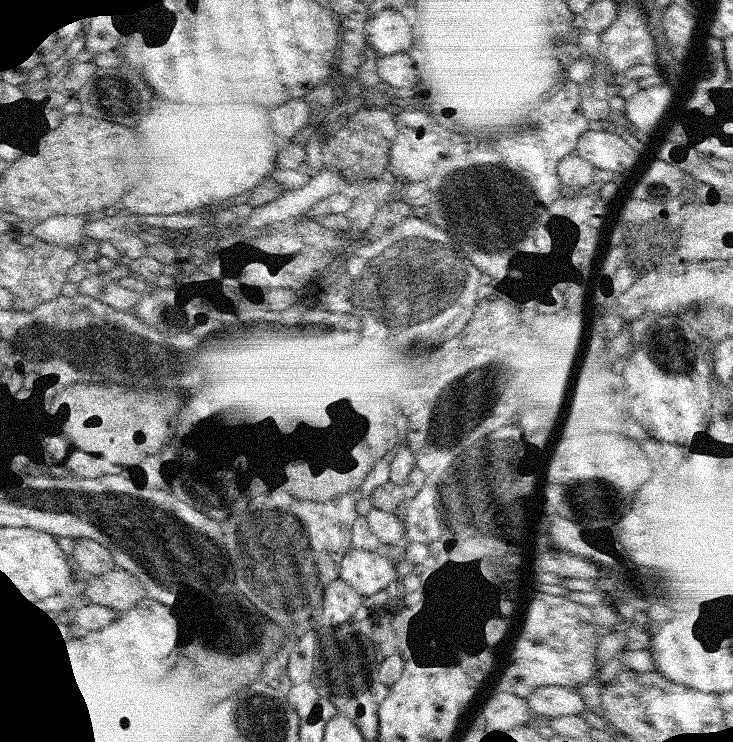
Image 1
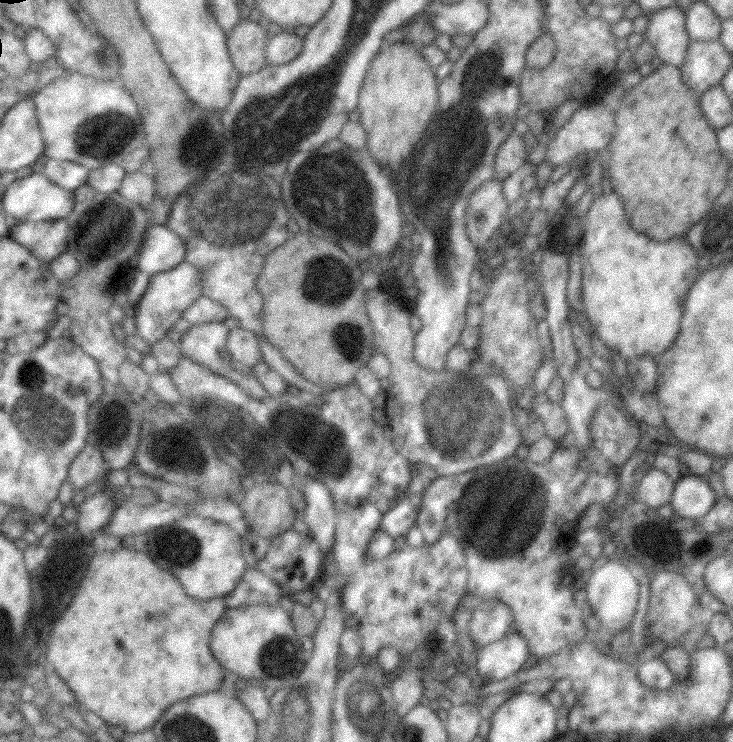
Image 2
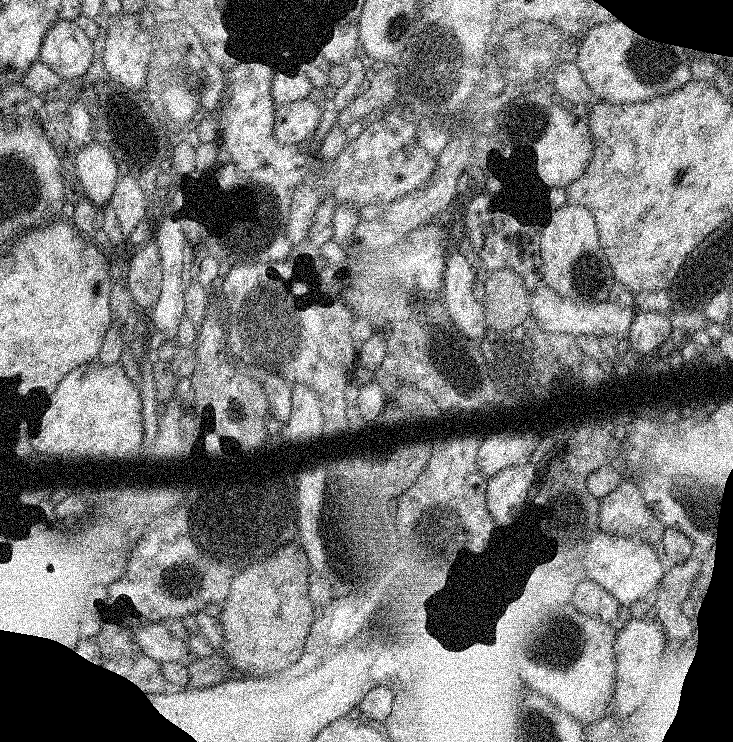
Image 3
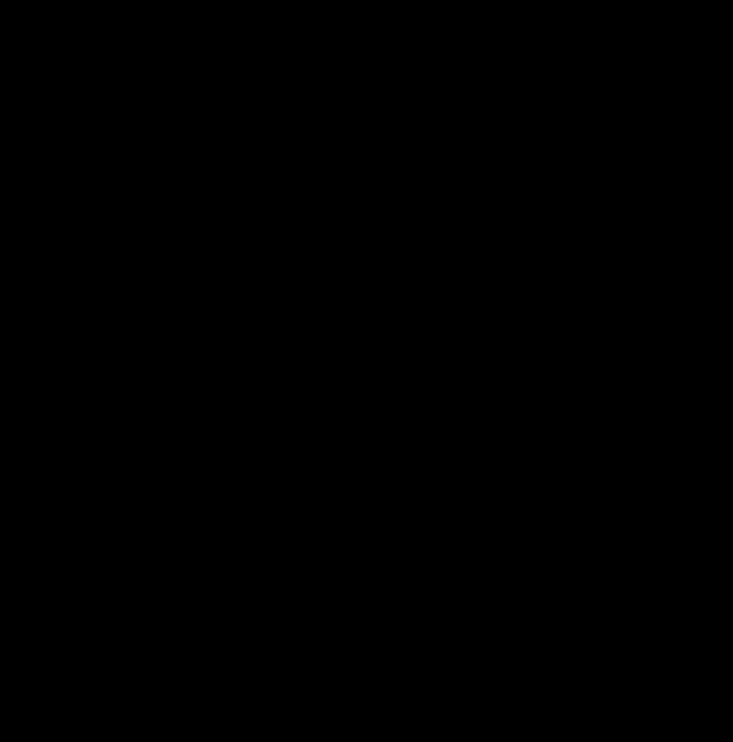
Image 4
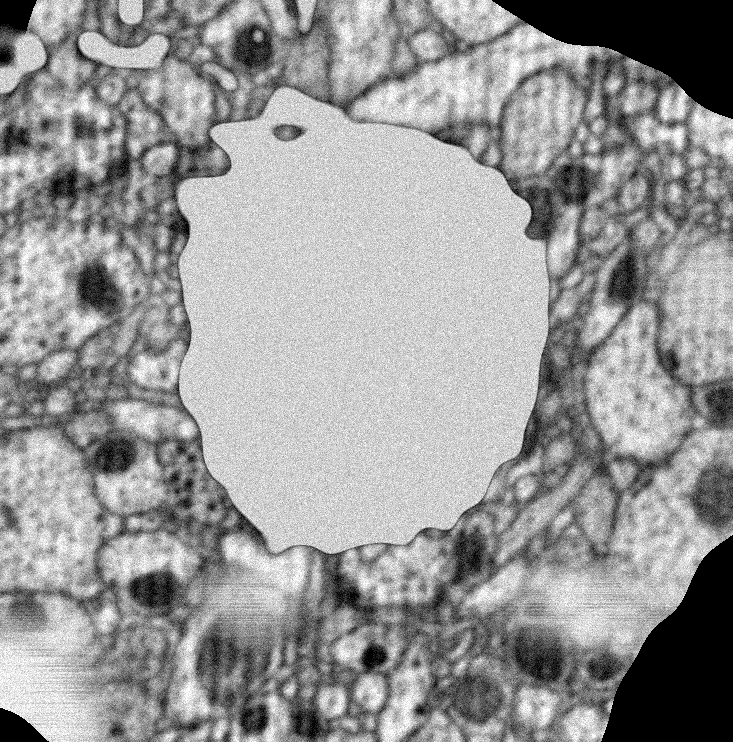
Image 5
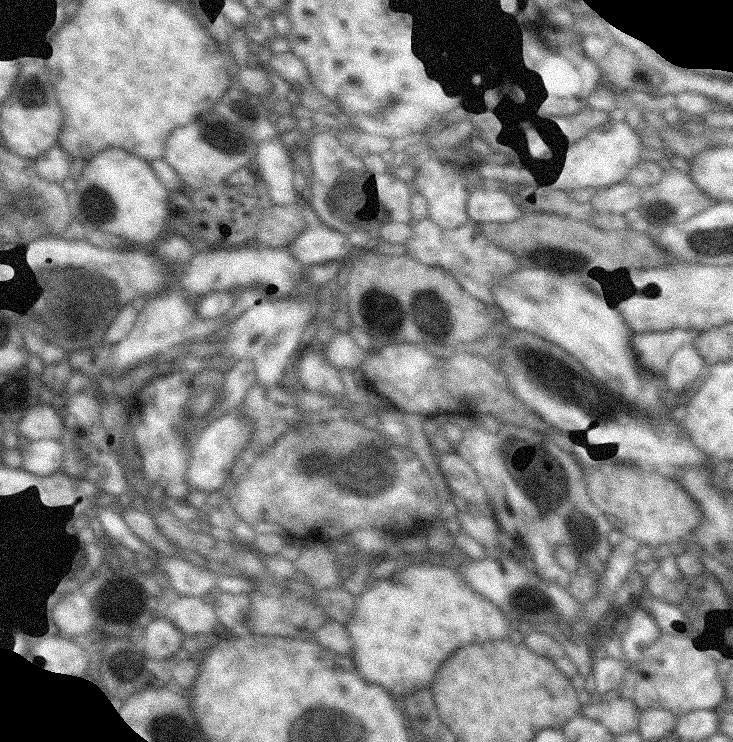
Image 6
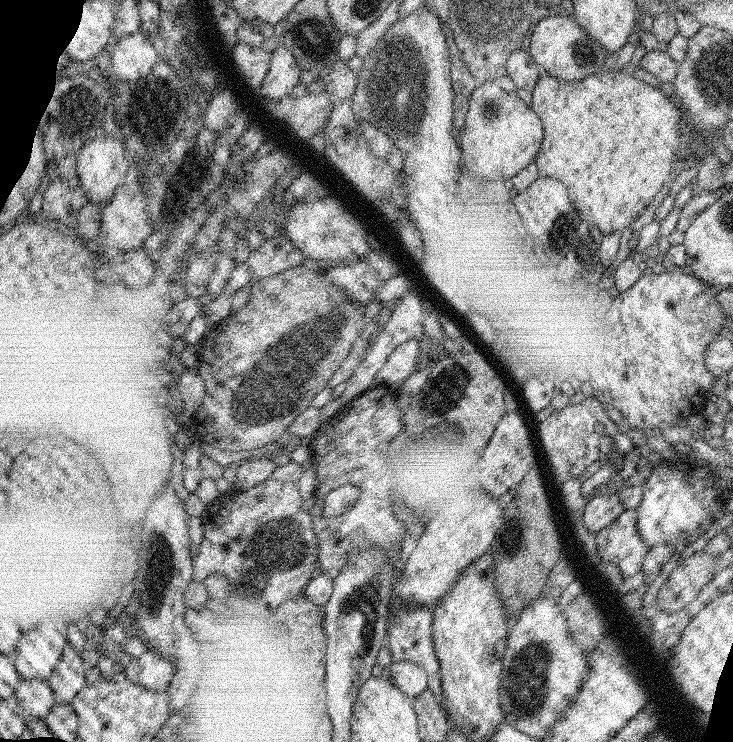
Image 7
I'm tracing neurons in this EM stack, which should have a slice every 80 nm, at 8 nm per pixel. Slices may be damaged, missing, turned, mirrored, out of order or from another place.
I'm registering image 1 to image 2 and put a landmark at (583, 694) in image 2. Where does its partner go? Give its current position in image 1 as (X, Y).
(625, 71)

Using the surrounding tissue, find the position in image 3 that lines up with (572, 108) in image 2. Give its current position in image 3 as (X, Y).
(92, 504)

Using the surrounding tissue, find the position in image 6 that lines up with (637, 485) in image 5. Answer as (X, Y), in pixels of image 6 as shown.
(316, 653)

